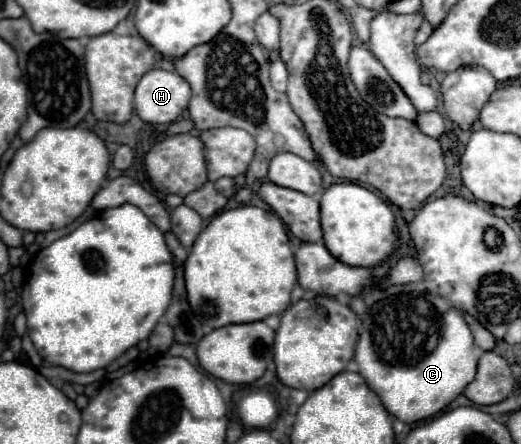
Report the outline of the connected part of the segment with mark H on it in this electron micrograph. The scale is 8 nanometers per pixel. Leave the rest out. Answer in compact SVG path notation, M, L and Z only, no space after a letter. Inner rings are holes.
M153 68L135 88L135 112L149 124L171 124L189 104L191 86L177 72Z

